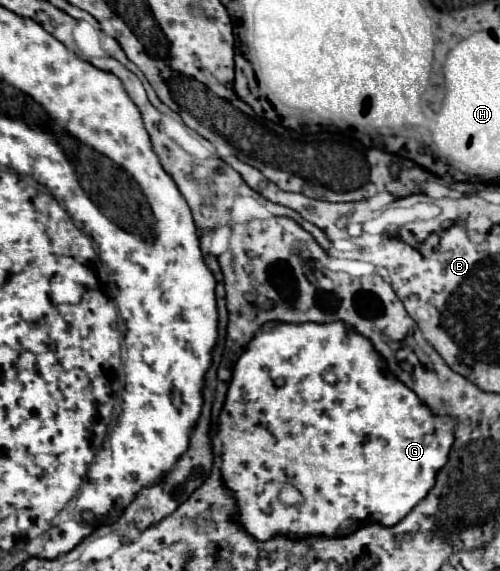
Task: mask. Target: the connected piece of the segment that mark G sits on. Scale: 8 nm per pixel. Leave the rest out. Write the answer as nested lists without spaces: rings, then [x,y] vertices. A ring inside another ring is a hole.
[[[342,322],[334,324],[266,324],[254,340],[248,344],[248,350],[238,358],[234,376],[228,388],[226,404],[220,414],[220,436],[222,436],[222,472],[226,486],[236,494],[238,512],[242,526],[258,540],[268,540],[274,534],[290,534],[290,536],[308,536],[308,534],[326,534],[338,536],[344,534],[344,524],[352,522],[378,522],[384,526],[392,526],[400,522],[432,488],[436,470],[442,468],[448,460],[448,450],[454,442],[452,436],[452,420],[434,416],[430,410],[418,400],[418,396],[408,390],[404,384],[394,380],[384,366],[384,360],[372,350],[368,338],[362,338],[354,332],[346,332]],[[292,484],[300,490],[300,504],[284,504],[280,502],[282,486]]]

